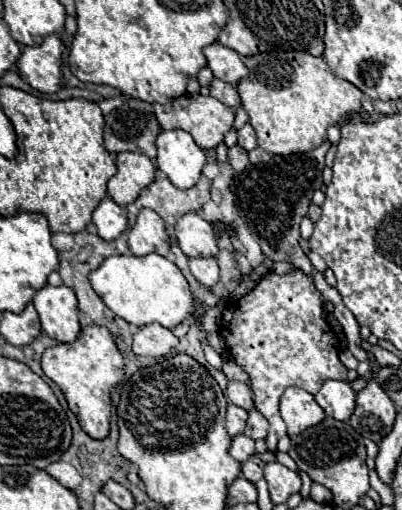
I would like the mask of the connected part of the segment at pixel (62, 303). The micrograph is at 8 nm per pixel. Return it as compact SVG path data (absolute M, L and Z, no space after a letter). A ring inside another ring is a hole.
M45 286L33 296L41 328L57 342L73 342L81 332L77 296L69 286Z

